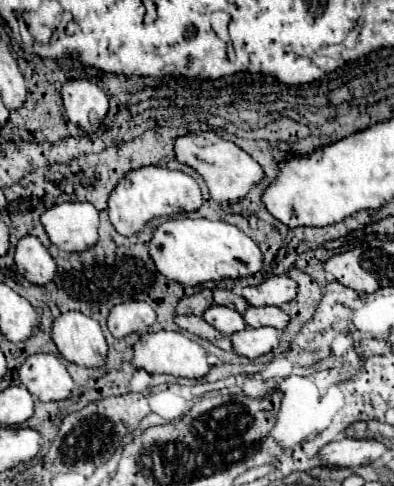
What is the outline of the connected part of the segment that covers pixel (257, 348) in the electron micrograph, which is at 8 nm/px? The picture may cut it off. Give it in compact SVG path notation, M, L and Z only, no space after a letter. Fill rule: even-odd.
M248 326L236 334L230 334L228 338L232 340L234 352L252 360L276 348L280 332L276 328L250 328Z

